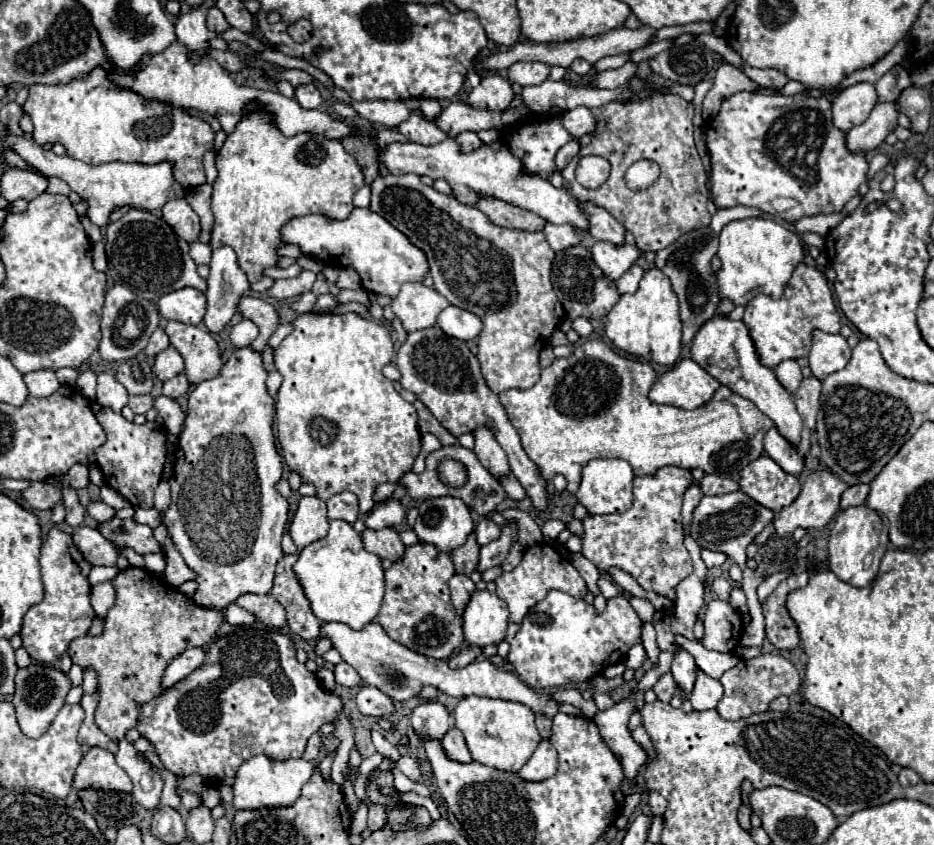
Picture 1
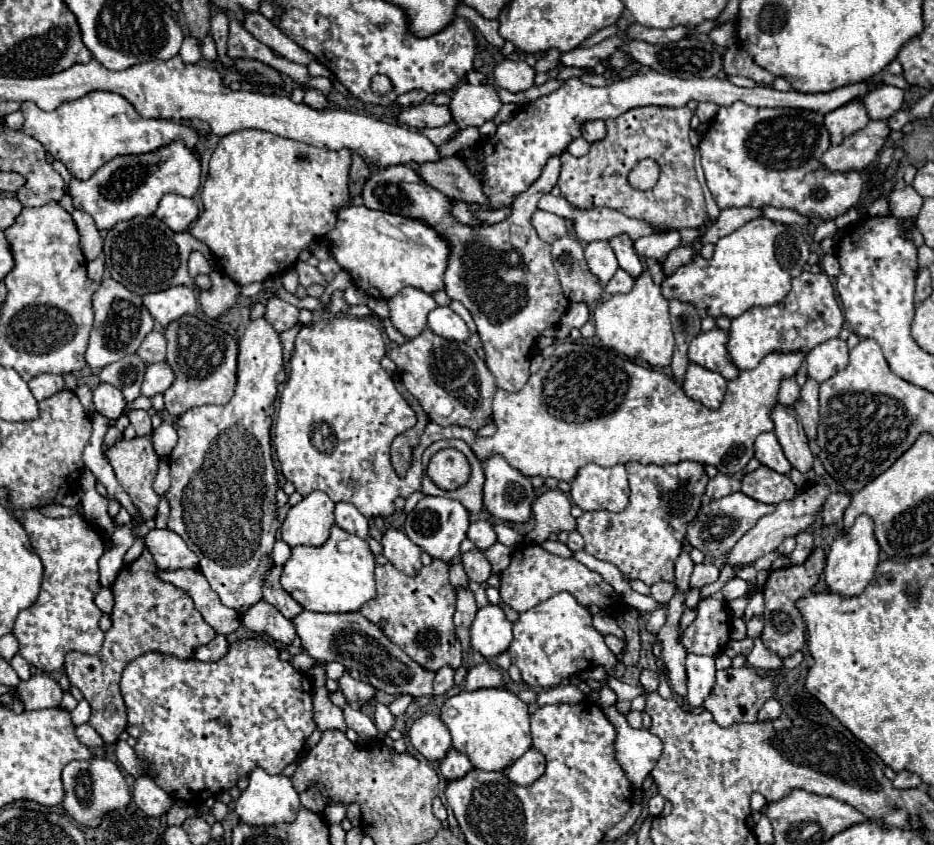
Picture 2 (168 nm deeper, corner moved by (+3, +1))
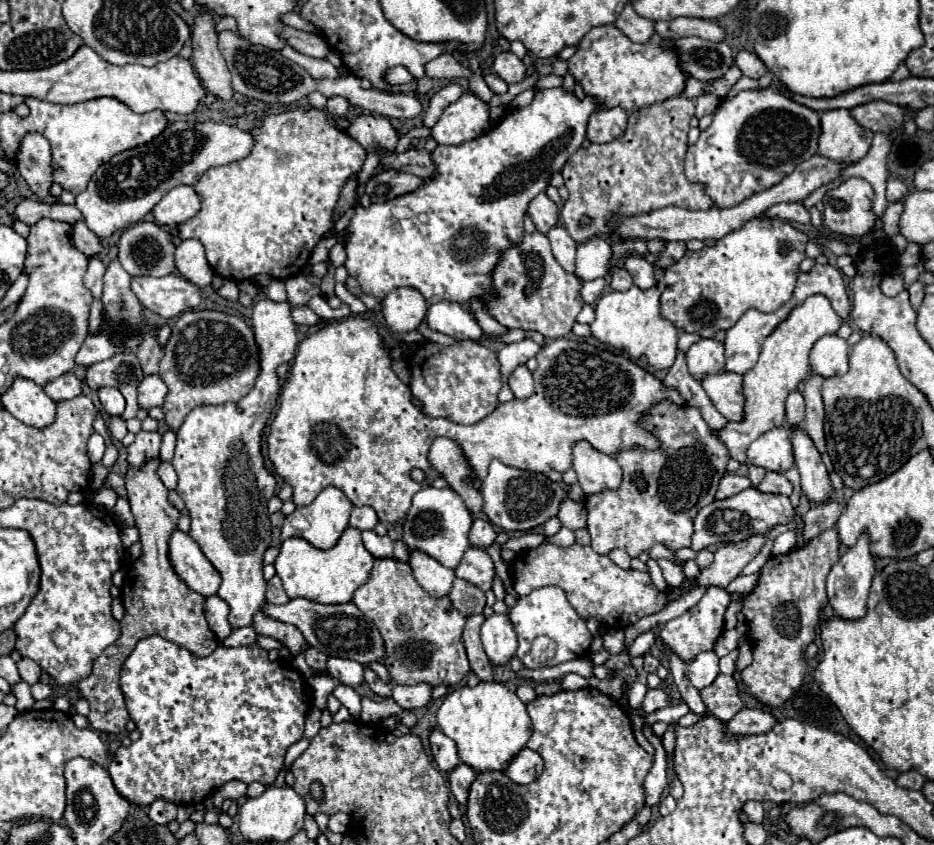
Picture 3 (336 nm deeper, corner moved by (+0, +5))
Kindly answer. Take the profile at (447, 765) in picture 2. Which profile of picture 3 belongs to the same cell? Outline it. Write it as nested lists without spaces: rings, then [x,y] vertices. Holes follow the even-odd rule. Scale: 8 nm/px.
[[[460,763],[450,775],[448,775],[448,783],[450,783],[450,791],[454,793],[456,801],[460,805],[466,805],[468,799],[468,789],[472,785],[472,781],[476,779],[476,771],[464,763]]]

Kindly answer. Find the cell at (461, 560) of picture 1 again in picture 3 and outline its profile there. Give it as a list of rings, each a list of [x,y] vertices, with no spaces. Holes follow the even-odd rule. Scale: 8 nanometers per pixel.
[[[456,579],[452,585],[452,593],[448,595],[452,601],[452,607],[458,609],[464,617],[482,613],[486,605],[486,595],[482,589],[476,589],[474,585],[468,585],[468,581]]]

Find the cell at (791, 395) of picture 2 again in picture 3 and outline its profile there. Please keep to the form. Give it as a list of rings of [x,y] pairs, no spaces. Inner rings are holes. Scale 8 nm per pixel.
[[[792,391],[786,399],[786,423],[788,429],[798,429],[800,423],[804,421],[804,397],[800,391]]]

